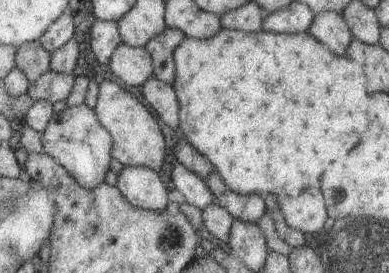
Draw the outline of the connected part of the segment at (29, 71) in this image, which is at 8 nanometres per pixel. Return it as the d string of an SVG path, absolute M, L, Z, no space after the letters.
M39 41L24 43L17 48L16 65L30 82L50 70L50 53Z

